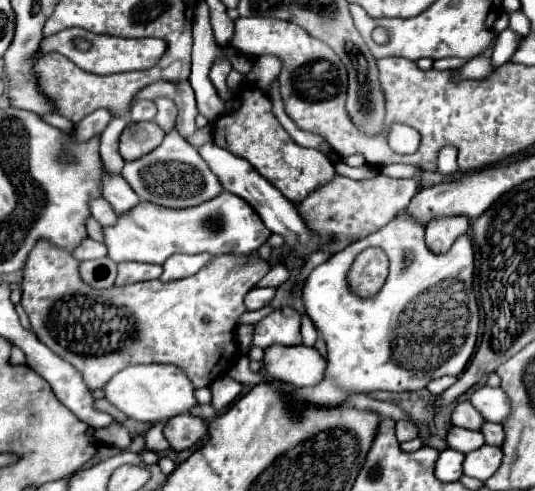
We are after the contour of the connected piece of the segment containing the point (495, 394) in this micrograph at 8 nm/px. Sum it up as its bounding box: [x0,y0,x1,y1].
[470,385,510,423]

